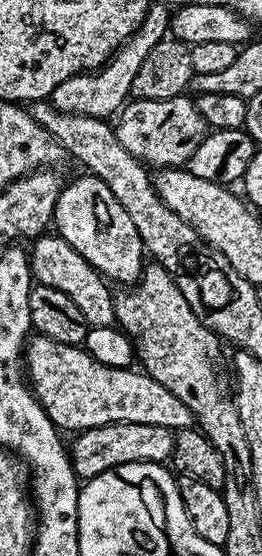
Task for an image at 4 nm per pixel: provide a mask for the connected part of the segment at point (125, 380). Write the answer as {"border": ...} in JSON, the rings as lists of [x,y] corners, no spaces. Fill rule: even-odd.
{"border":[[[35,334],[24,347],[24,375],[39,405],[63,432],[81,433],[109,423],[160,425],[173,432],[195,426],[192,409],[164,389],[160,381],[152,381],[141,369],[100,365],[85,349],[72,343],[57,343]]]}

